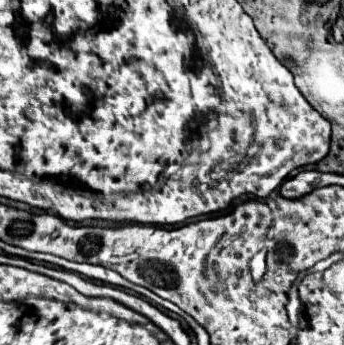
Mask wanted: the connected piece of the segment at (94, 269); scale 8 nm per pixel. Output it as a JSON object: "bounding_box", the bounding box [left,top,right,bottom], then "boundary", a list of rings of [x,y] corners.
{"bounding_box":[25,253,137,291],"boundary":[[[29,253],[25,255],[25,259],[35,259],[35,261],[45,261],[45,263],[51,263],[51,265],[57,265],[61,269],[67,269],[67,271],[75,271],[77,275],[83,275],[87,279],[95,279],[95,281],[103,281],[103,283],[109,283],[109,285],[117,285],[117,287],[125,287],[125,289],[131,289],[135,291],[137,285],[131,285],[127,279],[123,279],[121,275],[117,275],[115,271],[111,269],[105,269],[101,265],[87,265],[87,263],[73,263],[73,261],[67,261],[67,259],[61,259],[61,257],[55,257],[55,255],[47,255],[47,253]]]}

